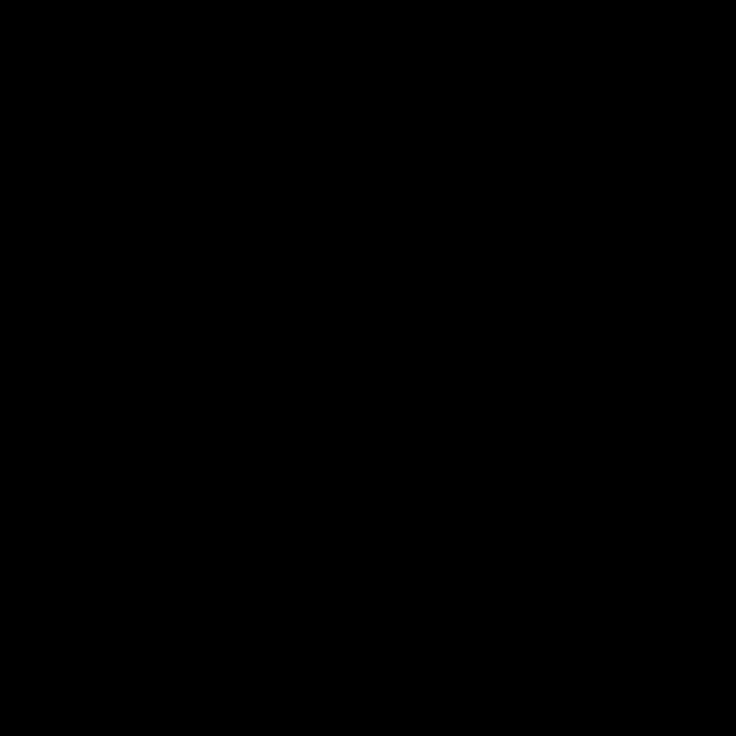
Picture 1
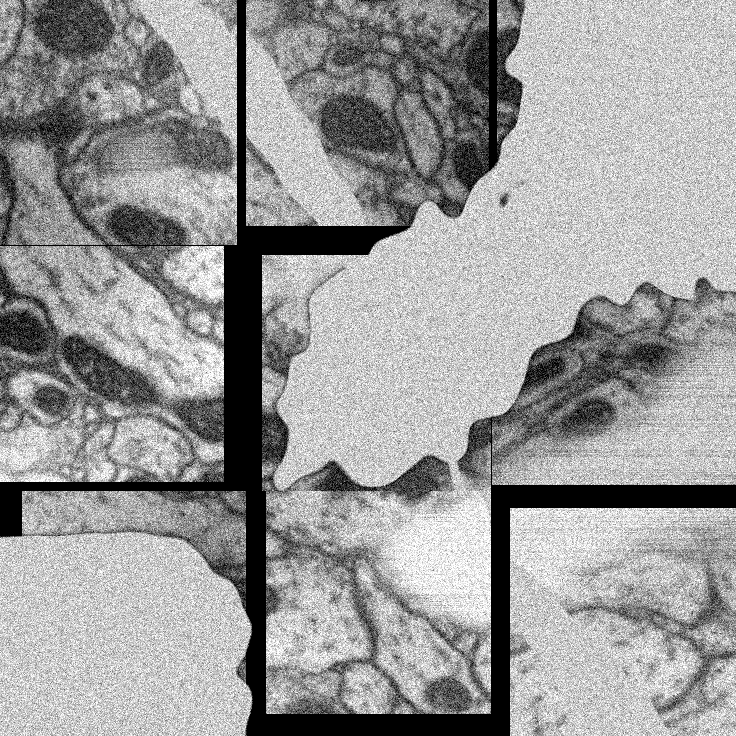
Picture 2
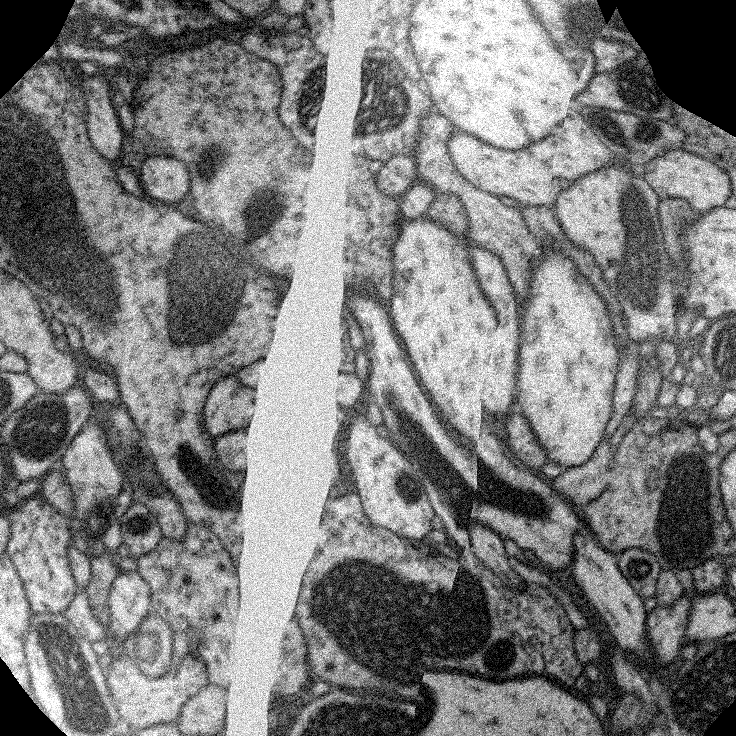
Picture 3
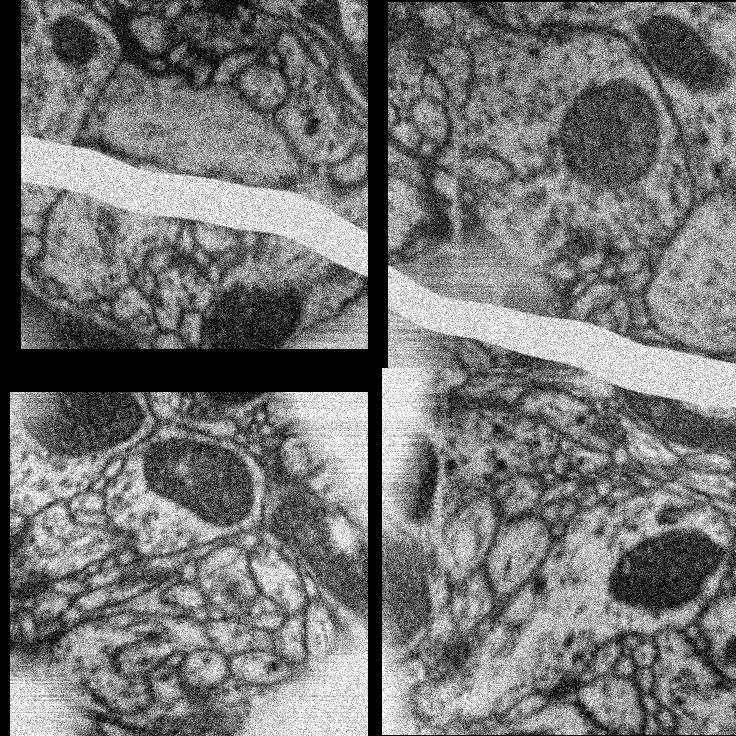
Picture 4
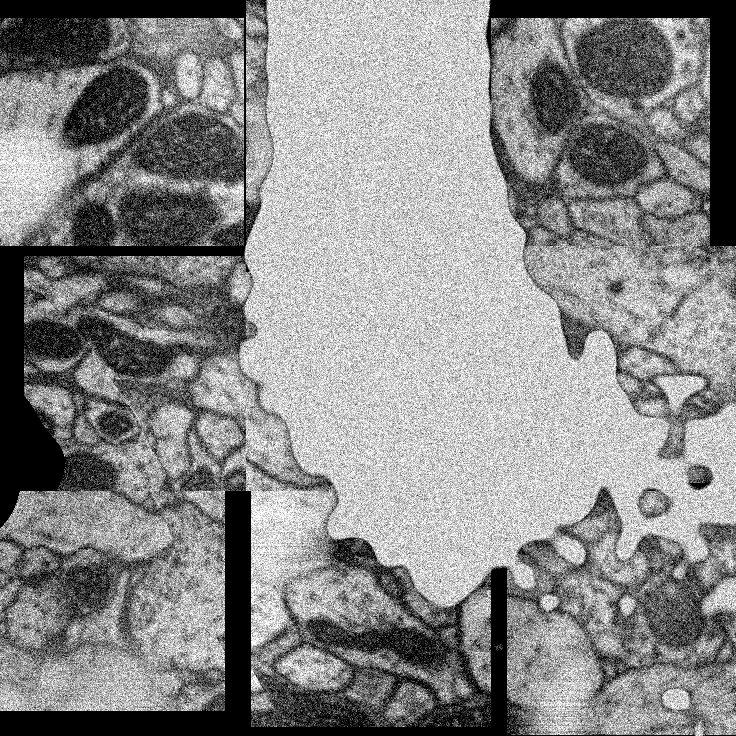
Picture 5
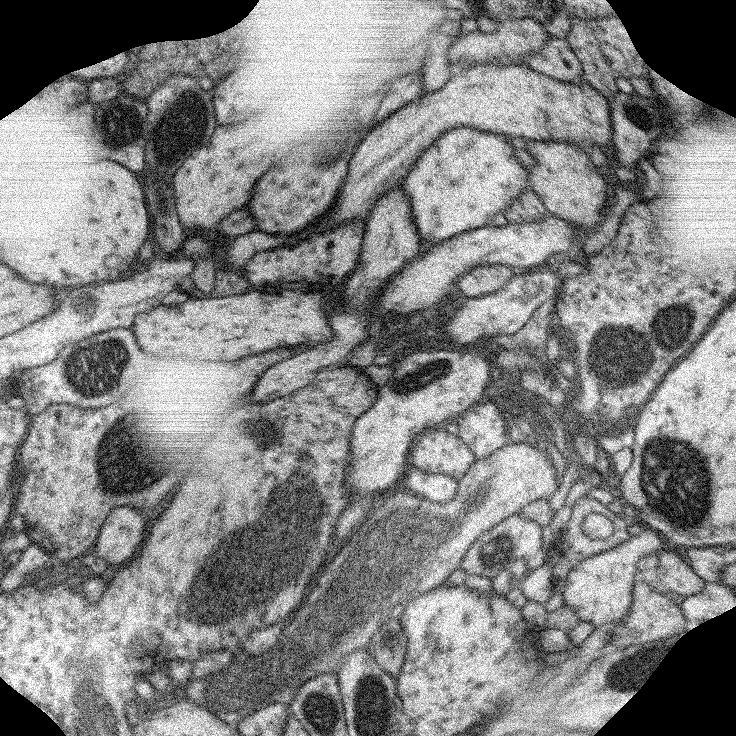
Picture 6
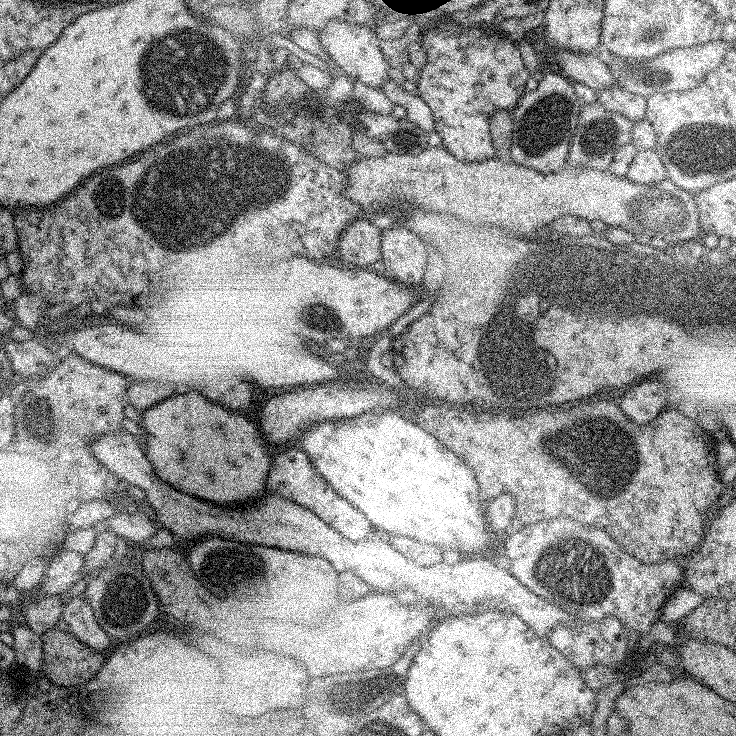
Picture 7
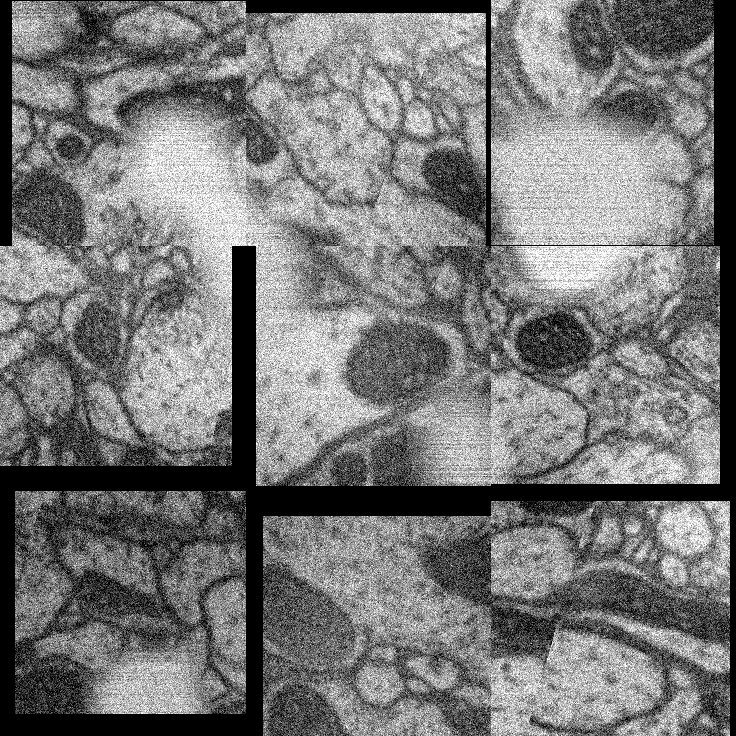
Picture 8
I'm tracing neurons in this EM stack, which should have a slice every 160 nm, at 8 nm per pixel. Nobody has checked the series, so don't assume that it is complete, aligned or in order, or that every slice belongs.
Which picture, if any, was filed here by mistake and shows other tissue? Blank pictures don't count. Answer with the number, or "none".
4

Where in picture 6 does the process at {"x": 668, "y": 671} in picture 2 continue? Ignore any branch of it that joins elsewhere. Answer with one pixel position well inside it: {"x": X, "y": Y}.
{"x": 89, "y": 226}

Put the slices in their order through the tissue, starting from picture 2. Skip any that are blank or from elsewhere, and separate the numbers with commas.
2, 5, 8, 3, 7, 6

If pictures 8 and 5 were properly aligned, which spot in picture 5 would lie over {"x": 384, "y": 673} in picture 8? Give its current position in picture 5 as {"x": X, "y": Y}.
{"x": 628, "y": 373}

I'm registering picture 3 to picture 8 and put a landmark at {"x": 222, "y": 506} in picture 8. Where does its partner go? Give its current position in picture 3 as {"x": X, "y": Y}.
{"x": 437, "y": 196}

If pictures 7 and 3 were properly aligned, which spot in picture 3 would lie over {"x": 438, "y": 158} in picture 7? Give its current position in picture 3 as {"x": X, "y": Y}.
{"x": 128, "y": 488}

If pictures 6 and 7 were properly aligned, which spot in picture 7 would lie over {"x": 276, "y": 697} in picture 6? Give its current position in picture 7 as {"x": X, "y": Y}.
{"x": 615, "y": 182}

